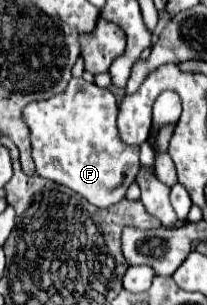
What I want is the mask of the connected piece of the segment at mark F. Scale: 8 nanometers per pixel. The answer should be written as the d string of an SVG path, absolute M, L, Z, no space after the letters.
M71 78L67 90L43 102L31 102L23 110L23 122L31 132L33 146L33 162L35 172L47 180L63 184L83 196L97 208L109 208L115 202L125 198L127 188L135 180L141 164L139 164L139 148L127 146L117 132L117 98L111 90L99 88L97 84L89 84L83 78Z

